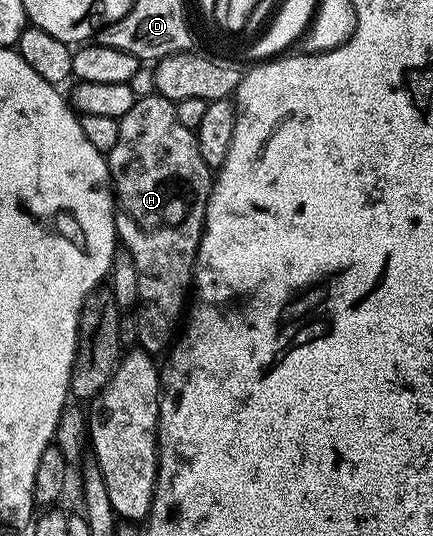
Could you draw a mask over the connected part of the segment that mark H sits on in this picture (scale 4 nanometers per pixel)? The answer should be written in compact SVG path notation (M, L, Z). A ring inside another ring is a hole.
M153 94L137 98L134 106L130 106L130 110L126 110L119 121L118 142L114 142L114 150L106 153L114 200L119 212L116 217L116 234L123 251L133 258L138 276L140 299L134 312L136 340L140 343L137 345L149 356L156 358L159 352L167 348L169 351L173 347L186 316L186 305L194 284L198 246L204 237L204 219L208 196L214 183L214 172L202 159L195 131L178 122L176 105L165 96Z

